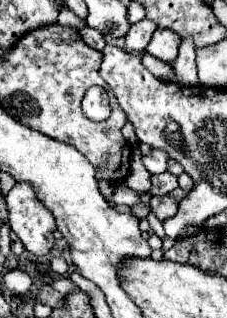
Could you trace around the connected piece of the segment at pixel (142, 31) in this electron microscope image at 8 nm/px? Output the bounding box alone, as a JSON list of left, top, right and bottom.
[125,19,157,53]

